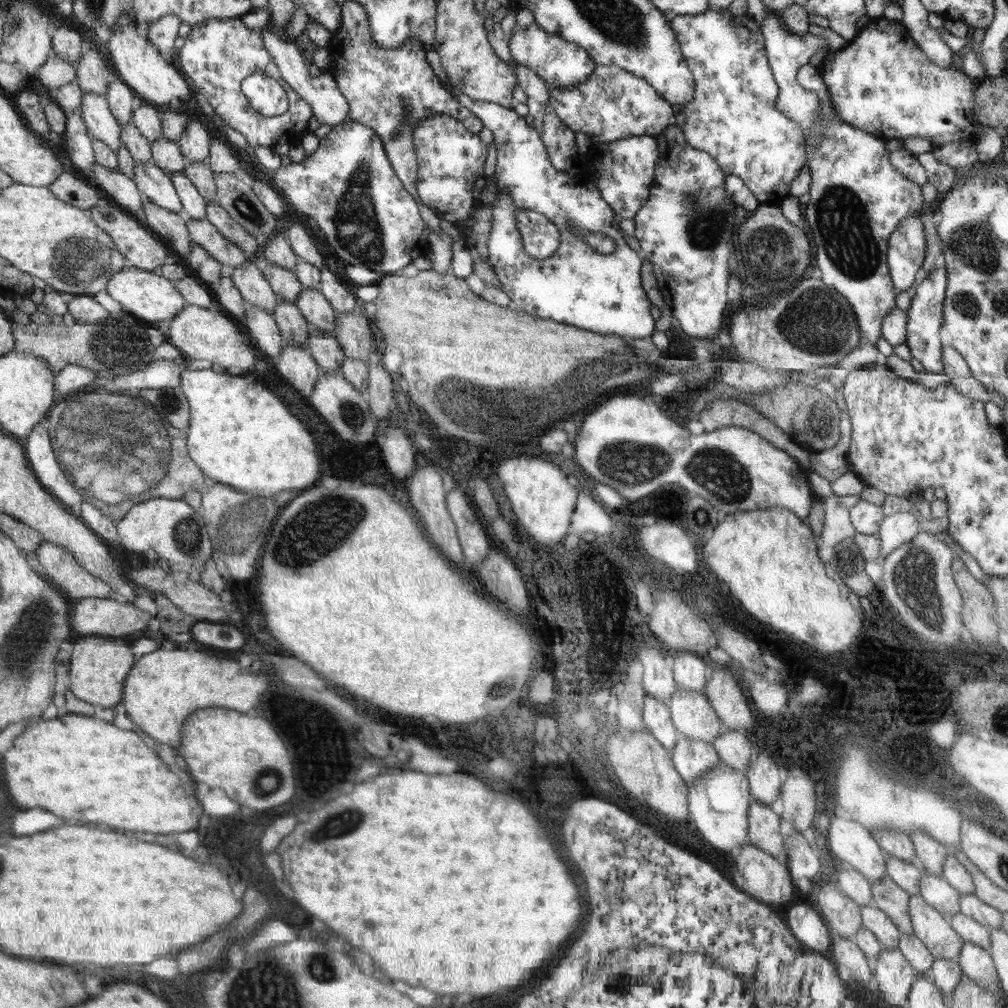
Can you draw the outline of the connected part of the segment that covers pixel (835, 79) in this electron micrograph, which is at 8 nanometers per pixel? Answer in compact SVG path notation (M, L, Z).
M884 16L873 17L856 37L846 43L845 49L832 49L818 68L830 90L830 99L838 117L845 123L850 123L850 126L876 135L877 138L900 141L924 138L936 148L962 141L975 144L982 135L982 128L986 128L972 110L974 95L979 86L964 71L936 66L906 31L906 26L901 21Z

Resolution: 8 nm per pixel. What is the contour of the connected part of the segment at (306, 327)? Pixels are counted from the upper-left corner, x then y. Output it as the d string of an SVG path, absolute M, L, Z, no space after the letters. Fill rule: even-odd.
M281 299L272 316L287 342L299 342L299 344L307 342L311 326L294 302Z

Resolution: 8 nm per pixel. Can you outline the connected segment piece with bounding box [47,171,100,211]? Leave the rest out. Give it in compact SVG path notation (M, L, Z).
M63 172L52 185L47 186L62 202L67 202L70 206L80 207L81 210L89 211L96 206L98 190L82 182L80 178L72 176L68 172Z

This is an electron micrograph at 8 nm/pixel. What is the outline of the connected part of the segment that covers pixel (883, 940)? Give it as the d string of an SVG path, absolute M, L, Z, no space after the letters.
M862 906L861 919L864 922L864 928L876 936L884 949L897 948L899 946L902 932L880 908Z

